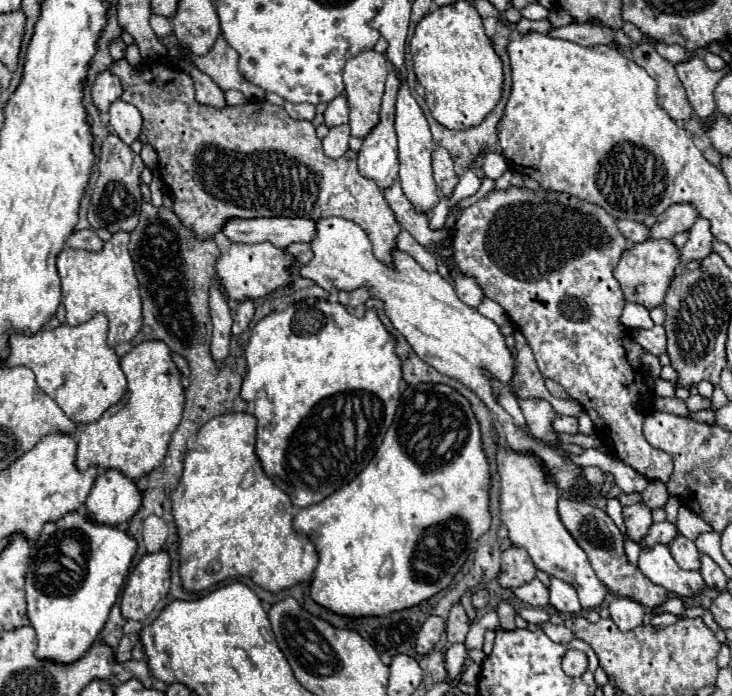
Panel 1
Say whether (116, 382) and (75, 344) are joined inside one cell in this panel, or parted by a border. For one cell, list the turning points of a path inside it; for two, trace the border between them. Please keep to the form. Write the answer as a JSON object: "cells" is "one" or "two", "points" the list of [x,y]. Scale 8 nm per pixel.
{"cells":"one","points":[[106,357]]}

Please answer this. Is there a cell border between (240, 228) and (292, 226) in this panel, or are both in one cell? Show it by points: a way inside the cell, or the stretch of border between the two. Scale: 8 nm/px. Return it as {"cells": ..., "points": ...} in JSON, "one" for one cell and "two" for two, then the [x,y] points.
{"cells":"one","points":[[266,228]]}

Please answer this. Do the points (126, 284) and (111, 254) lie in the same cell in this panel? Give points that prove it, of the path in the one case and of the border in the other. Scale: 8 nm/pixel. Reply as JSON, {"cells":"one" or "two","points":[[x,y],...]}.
{"cells":"one","points":[[115,272]]}

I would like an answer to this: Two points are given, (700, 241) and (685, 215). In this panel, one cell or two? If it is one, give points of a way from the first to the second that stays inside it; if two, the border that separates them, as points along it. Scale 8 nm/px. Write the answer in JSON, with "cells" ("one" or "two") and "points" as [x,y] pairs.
{"cells":"two","points":[[689,232],[689,230],[694,226],[694,223],[696,223],[696,221],[699,218]]}

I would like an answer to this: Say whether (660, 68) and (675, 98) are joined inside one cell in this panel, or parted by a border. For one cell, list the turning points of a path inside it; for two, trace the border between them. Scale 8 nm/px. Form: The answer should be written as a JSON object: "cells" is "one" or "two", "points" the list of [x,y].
{"cells":"one","points":[[667,84]]}

